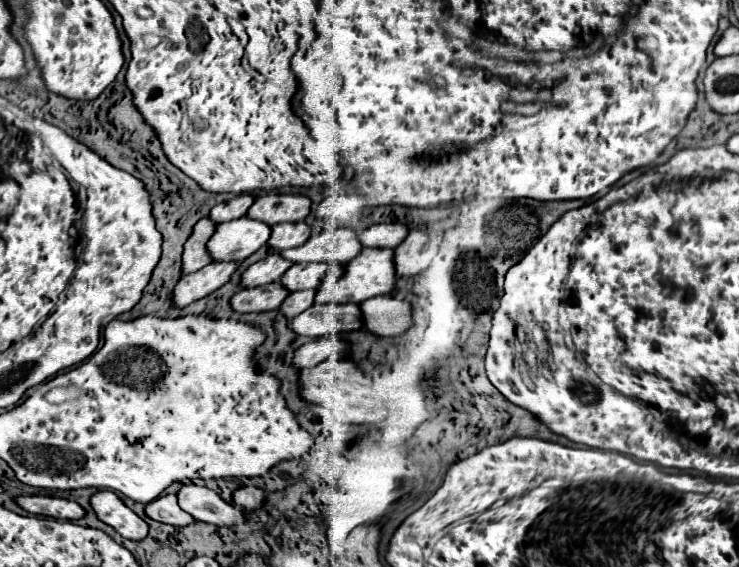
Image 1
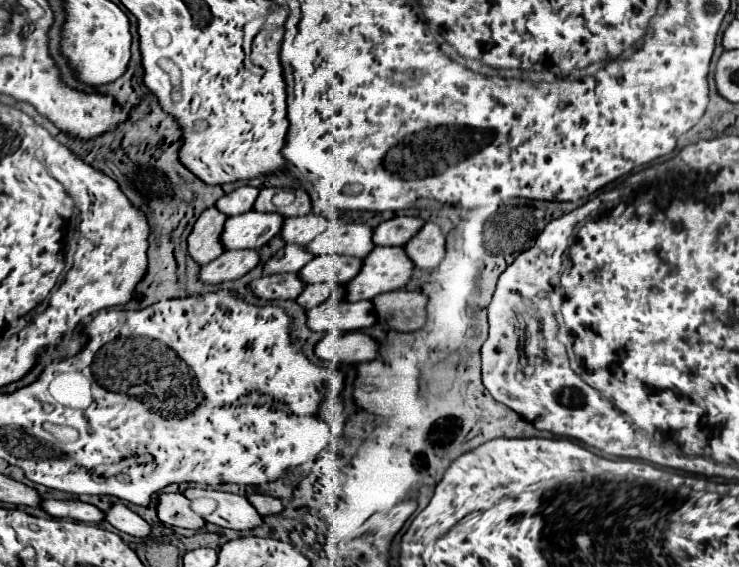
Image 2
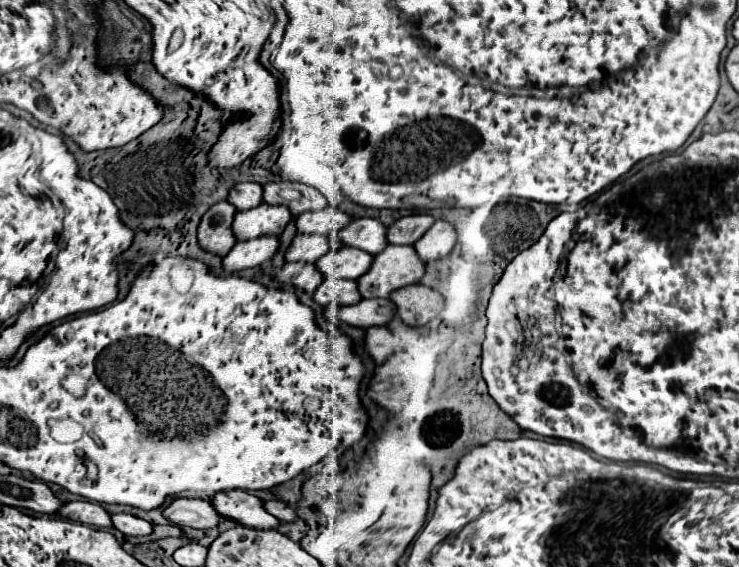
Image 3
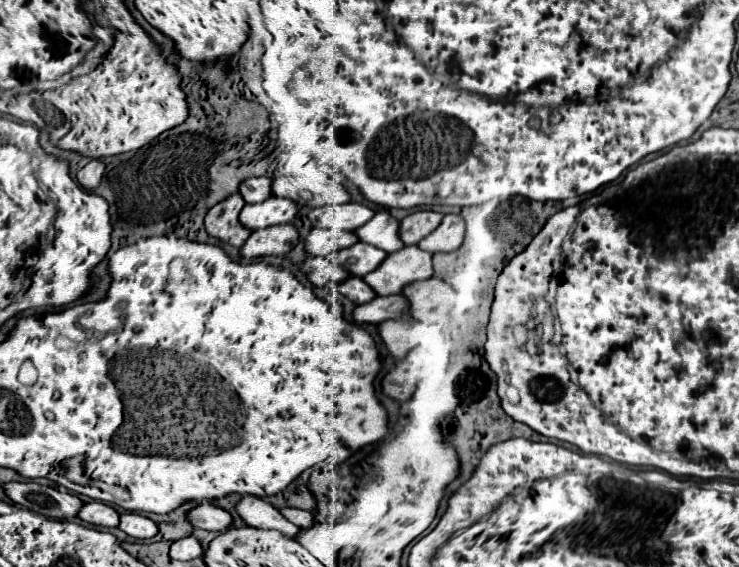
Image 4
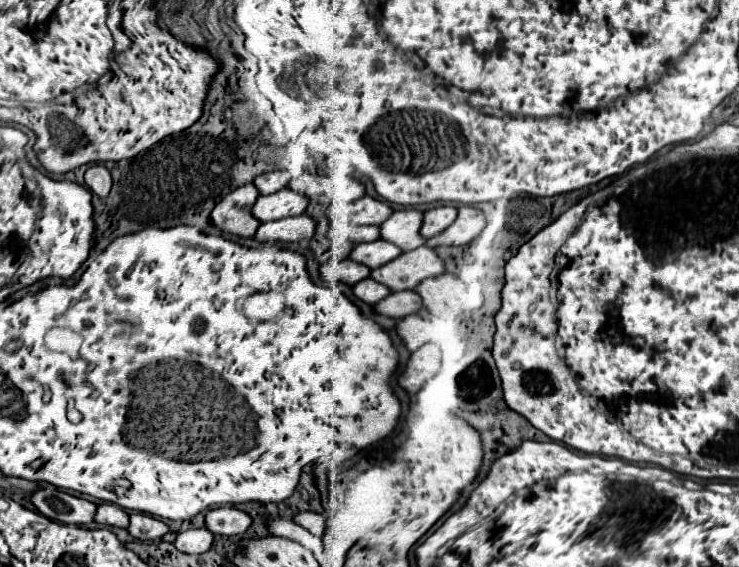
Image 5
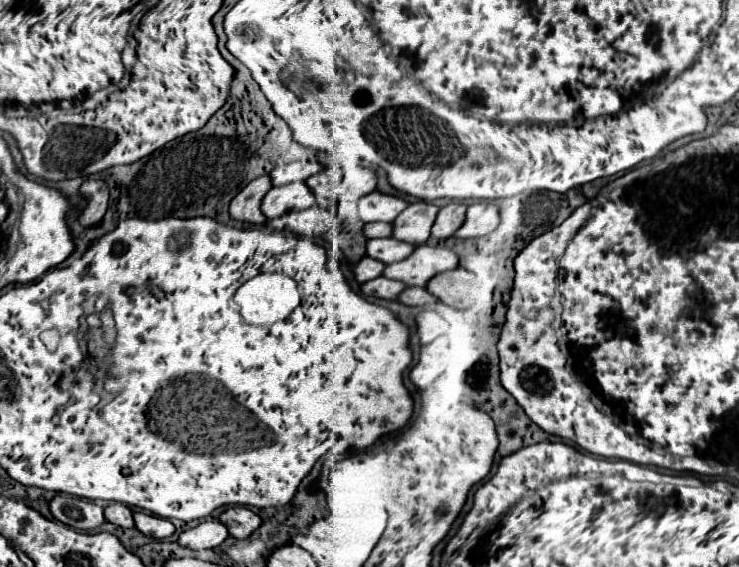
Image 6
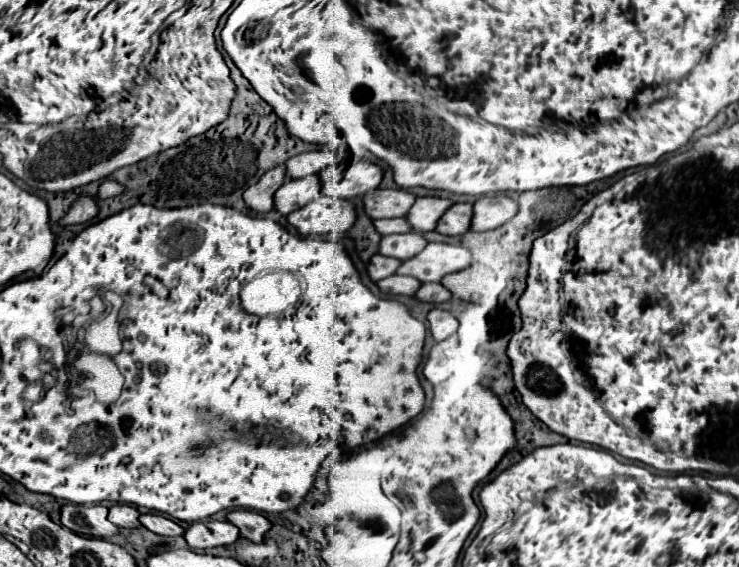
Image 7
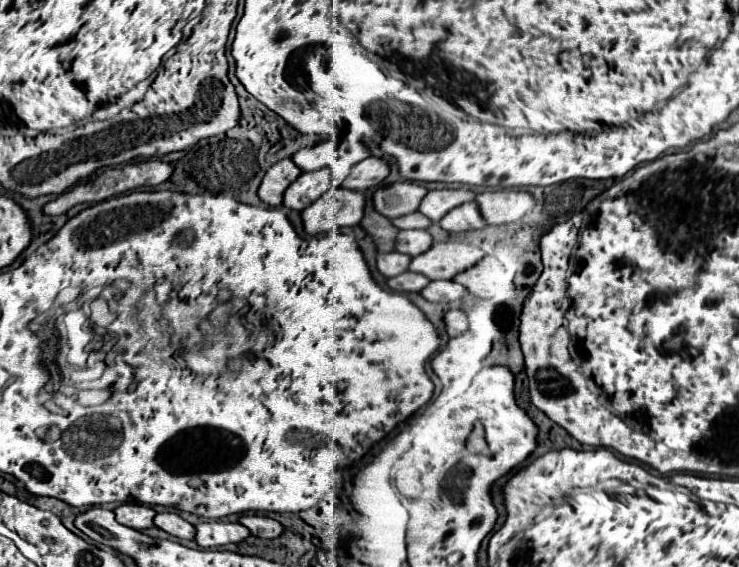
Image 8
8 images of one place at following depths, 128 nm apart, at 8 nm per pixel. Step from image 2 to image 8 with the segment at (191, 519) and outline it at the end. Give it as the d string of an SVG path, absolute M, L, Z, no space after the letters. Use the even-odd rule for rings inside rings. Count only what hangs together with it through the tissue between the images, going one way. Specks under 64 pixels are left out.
M244 514L238 518L240 524L244 524L254 536L258 538L276 538L282 534L282 524L260 514Z

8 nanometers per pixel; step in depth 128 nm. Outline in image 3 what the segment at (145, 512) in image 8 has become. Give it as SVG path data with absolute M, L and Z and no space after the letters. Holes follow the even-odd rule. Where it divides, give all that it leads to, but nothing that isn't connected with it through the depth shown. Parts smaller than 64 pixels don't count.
M76 500L76 502L62 504L60 516L70 518L74 522L82 522L82 524L92 524L98 528L110 528L112 526L110 514L100 504L94 504L88 500Z

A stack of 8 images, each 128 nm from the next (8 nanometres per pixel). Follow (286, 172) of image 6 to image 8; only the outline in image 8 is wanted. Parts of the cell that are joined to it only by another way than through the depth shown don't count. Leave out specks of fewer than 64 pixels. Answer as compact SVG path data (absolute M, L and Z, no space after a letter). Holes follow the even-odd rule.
M320 142L316 146L302 148L300 152L296 152L296 156L292 156L292 160L300 164L302 172L314 172L324 166L332 168L338 158L338 144L334 142Z

